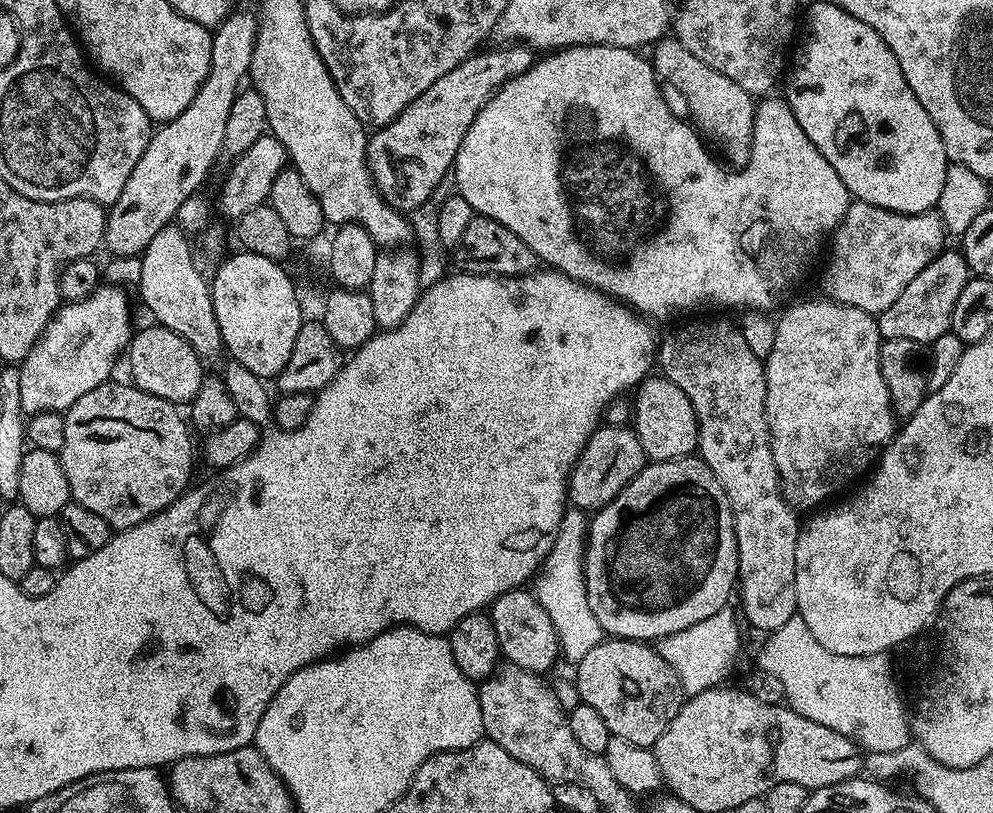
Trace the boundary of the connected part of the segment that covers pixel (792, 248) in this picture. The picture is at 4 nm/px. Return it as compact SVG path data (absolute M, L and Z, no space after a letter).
M577 44L575 48L553 51L545 55L548 56L545 60L537 59L532 67L507 80L488 99L486 106L478 110L478 118L474 118L470 130L466 130L466 138L462 138L462 146L458 146L454 165L455 191L470 202L473 213L494 218L494 222L502 222L506 230L514 230L514 234L518 234L518 238L530 246L537 261L545 260L549 269L566 274L579 284L595 288L597 292L604 293L645 318L664 320L675 312L684 312L687 308L696 308L704 303L725 304L728 308L741 304L744 310L771 313L771 308L778 307L787 298L788 292L794 291L796 283L807 274L808 263L819 250L820 243L824 239L827 241L844 221L850 197L842 178L838 178L834 166L822 158L818 146L806 138L802 126L798 126L798 118L794 118L784 102L777 106L776 116L768 116L765 120L763 117L762 120L764 164L757 168L744 168L741 172L727 172L719 168L715 158L704 149L700 141L701 133L687 119L679 120L672 113L671 106L664 101L665 89L656 75L656 69L652 67L651 59L644 57L643 60L640 55L639 51L630 48Z

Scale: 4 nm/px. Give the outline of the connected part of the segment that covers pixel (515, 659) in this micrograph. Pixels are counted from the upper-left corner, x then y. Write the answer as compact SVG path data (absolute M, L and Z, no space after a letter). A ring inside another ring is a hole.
M528 590L503 592L490 605L490 615L494 634L498 638L501 657L509 664L522 666L522 670L530 670L537 674L548 674L561 659L560 640L557 638L553 623L546 610L536 601L535 595Z

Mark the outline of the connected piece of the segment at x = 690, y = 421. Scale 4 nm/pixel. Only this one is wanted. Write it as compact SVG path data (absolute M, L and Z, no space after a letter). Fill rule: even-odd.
M652 374L640 381L634 395L636 401L633 399L630 404L630 424L638 442L642 442L642 450L649 461L683 460L697 451L698 422L694 414L694 406L690 406L690 398L686 398L686 394L682 394L682 390L674 386L674 382L670 382L663 374L657 376Z

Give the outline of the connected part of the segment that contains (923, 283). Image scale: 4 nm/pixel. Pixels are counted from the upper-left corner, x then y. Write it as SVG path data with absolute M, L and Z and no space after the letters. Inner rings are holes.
M945 250L935 256L918 274L910 281L910 286L898 294L894 306L885 312L879 313L878 323L880 335L883 339L906 338L913 346L930 346L942 334L952 331L954 306L958 306L958 294L967 286L970 279L970 269L959 251Z

